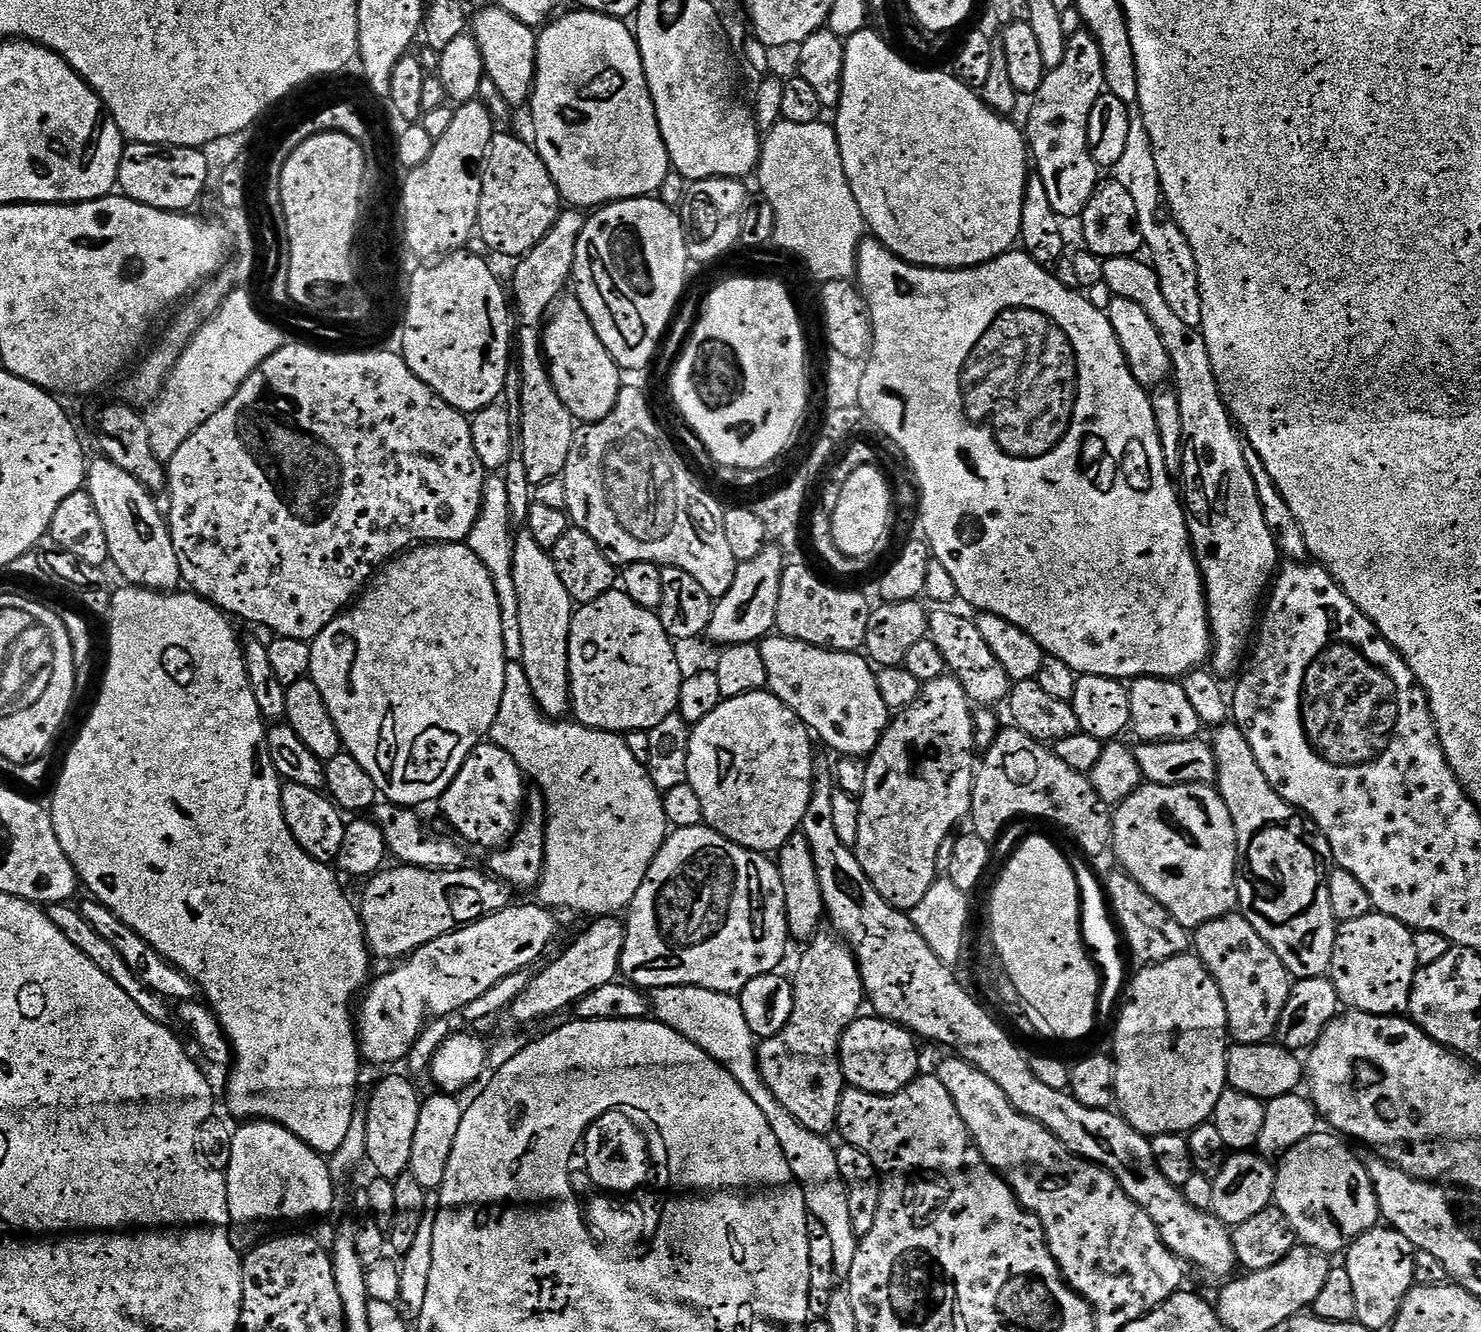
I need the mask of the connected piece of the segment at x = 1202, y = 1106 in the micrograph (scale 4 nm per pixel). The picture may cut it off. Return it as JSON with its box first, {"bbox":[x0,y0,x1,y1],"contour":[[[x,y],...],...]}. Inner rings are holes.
{"bbox":[1110,954,1229,1138],"contour":[[[1195,954],[1175,956],[1161,964],[1150,964],[1141,967],[1139,970],[1141,972],[1133,980],[1131,977],[1123,989],[1124,1005],[1121,1006],[1120,1017],[1116,1020],[1116,1033],[1112,1036],[1110,1059],[1114,1065],[1112,1070],[1114,1104],[1118,1109],[1119,1115],[1124,1117],[1124,1121],[1144,1136],[1151,1138],[1162,1134],[1174,1134],[1175,1132],[1187,1134],[1192,1129],[1197,1128],[1198,1125],[1207,1124],[1211,1121],[1212,1111],[1218,1106],[1218,1098],[1222,1098],[1222,1094],[1226,1091],[1229,1045],[1227,1043],[1223,1044],[1223,1040],[1227,1041],[1229,1039],[1228,1015],[1214,978],[1207,972],[1204,968],[1204,963]]]}

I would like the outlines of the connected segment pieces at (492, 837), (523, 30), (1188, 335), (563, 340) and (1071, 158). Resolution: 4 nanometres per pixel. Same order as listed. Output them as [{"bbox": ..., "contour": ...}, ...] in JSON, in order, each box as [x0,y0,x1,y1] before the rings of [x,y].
[{"bbox":[438,742,526,850],"contour":[[[481,742],[466,758],[454,782],[450,782],[448,789],[440,795],[438,807],[444,811],[449,826],[461,841],[469,840],[487,850],[499,850],[507,845],[520,827],[526,807],[524,783],[524,773],[506,750],[491,742]]]},{"bbox":[470,6,537,105],"contour":[[[499,6],[484,8],[477,16],[475,13],[470,32],[480,43],[484,70],[490,84],[492,80],[493,86],[496,87],[497,94],[508,104],[527,105],[536,79],[537,33]]]},{"bbox":[1102,257,1282,678],"contour":[[[1137,257],[1104,260],[1102,262],[1103,285],[1108,286],[1113,297],[1132,300],[1142,306],[1151,322],[1158,328],[1163,345],[1171,356],[1172,378],[1173,381],[1176,380],[1174,386],[1181,410],[1180,438],[1183,449],[1182,475],[1184,474],[1182,503],[1186,509],[1188,538],[1196,557],[1196,565],[1200,567],[1200,579],[1204,581],[1204,594],[1208,602],[1208,627],[1212,629],[1210,668],[1217,677],[1224,678],[1232,675],[1235,677],[1245,663],[1246,653],[1249,651],[1250,641],[1258,624],[1262,601],[1277,575],[1282,553],[1275,535],[1266,526],[1258,490],[1254,486],[1254,478],[1248,469],[1245,445],[1234,427],[1232,418],[1228,415],[1223,400],[1220,399],[1220,391],[1213,376],[1213,368],[1210,366],[1204,335],[1199,329],[1192,328],[1183,322],[1182,318],[1179,318],[1178,314],[1167,305],[1156,272],[1149,263],[1145,261],[1142,263],[1139,260]]]},{"bbox":[542,294,622,424],"contour":[[[575,294],[561,296],[553,307],[542,329],[542,347],[554,390],[558,398],[562,398],[566,410],[570,410],[573,421],[593,424],[606,418],[606,414],[614,410],[614,402],[622,387],[622,381],[620,381],[622,369],[610,354],[610,350],[602,346],[602,338],[598,338],[598,330],[594,330],[594,322],[590,322],[586,310],[582,310],[580,300]]]},{"bbox":[1026,30,1105,218],"contour":[[[1079,30],[1067,37],[1068,49],[1062,62],[1056,68],[1045,71],[1042,86],[1038,86],[1035,96],[1031,97],[1028,108],[1028,128],[1026,127],[1026,143],[1030,153],[1034,172],[1040,175],[1040,184],[1044,187],[1043,199],[1051,206],[1057,218],[1072,216],[1079,218],[1084,212],[1086,202],[1094,194],[1098,183],[1098,169],[1088,152],[1088,115],[1094,110],[1094,102],[1105,95],[1104,58],[1093,37],[1087,31]]]}]

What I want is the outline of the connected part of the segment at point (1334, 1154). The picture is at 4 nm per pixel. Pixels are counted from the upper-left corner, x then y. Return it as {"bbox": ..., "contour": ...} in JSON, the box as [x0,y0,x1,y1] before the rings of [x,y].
{"bbox":[1275,1130,1381,1253],"contour":[[[1317,1130],[1285,1152],[1276,1168],[1275,1207],[1288,1221],[1293,1237],[1313,1252],[1343,1253],[1353,1240],[1377,1227],[1381,1219],[1368,1169],[1347,1146],[1339,1135]]]}

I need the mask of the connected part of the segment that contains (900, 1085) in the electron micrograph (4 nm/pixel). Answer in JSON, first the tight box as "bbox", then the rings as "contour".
{"bbox":[840,1014,921,1096],"contour":[[[872,1014],[866,1016],[853,1020],[842,1034],[840,1065],[845,1081],[851,1087],[870,1094],[889,1096],[905,1088],[921,1071],[920,1052],[916,1049],[918,1040],[913,1033],[907,1028],[901,1028],[899,1024],[881,1020]]]}

